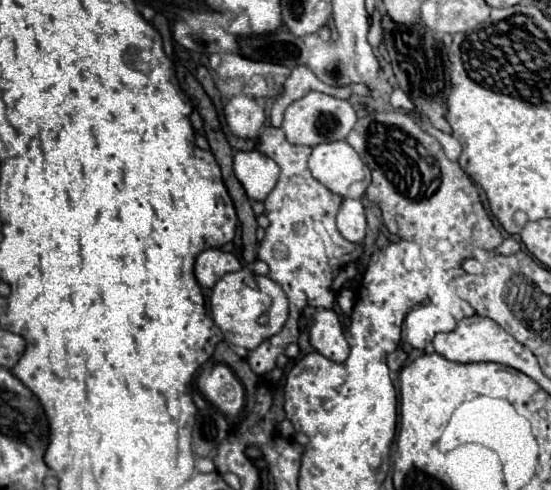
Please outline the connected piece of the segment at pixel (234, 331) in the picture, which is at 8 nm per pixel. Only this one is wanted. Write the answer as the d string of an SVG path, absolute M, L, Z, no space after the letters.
M243 267L235 273L223 275L215 283L211 293L211 317L217 327L223 331L225 341L245 349L255 349L261 341L277 335L289 315L289 303L285 291L273 279L253 273L249 267Z

